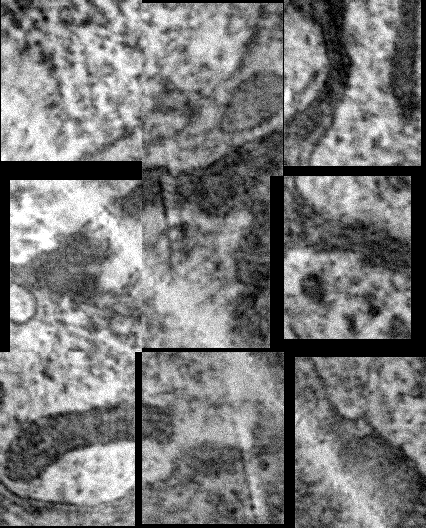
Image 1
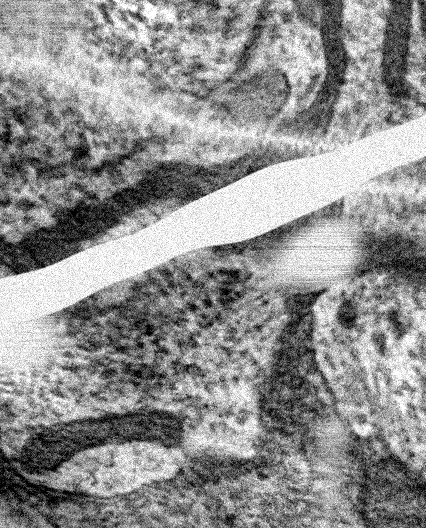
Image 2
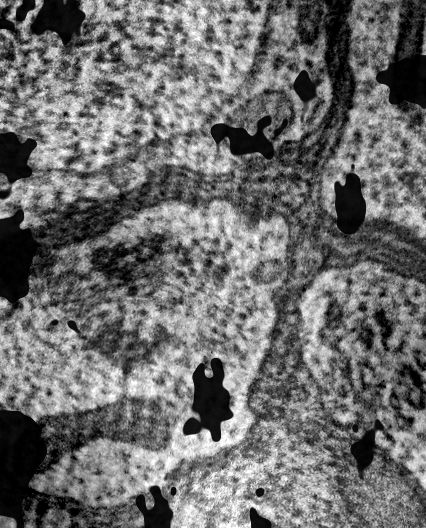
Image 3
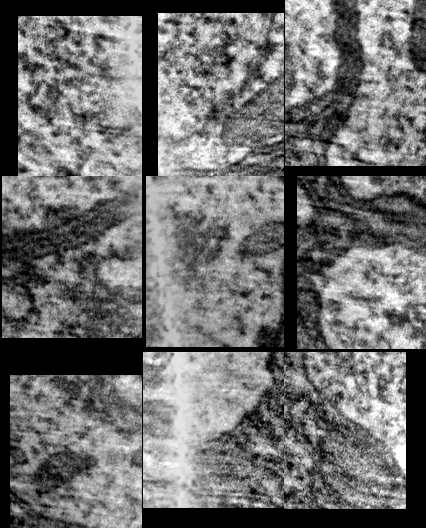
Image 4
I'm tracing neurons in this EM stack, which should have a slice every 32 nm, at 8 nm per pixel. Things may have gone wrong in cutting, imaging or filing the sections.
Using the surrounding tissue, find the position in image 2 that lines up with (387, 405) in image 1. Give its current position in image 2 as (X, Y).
(401, 422)

